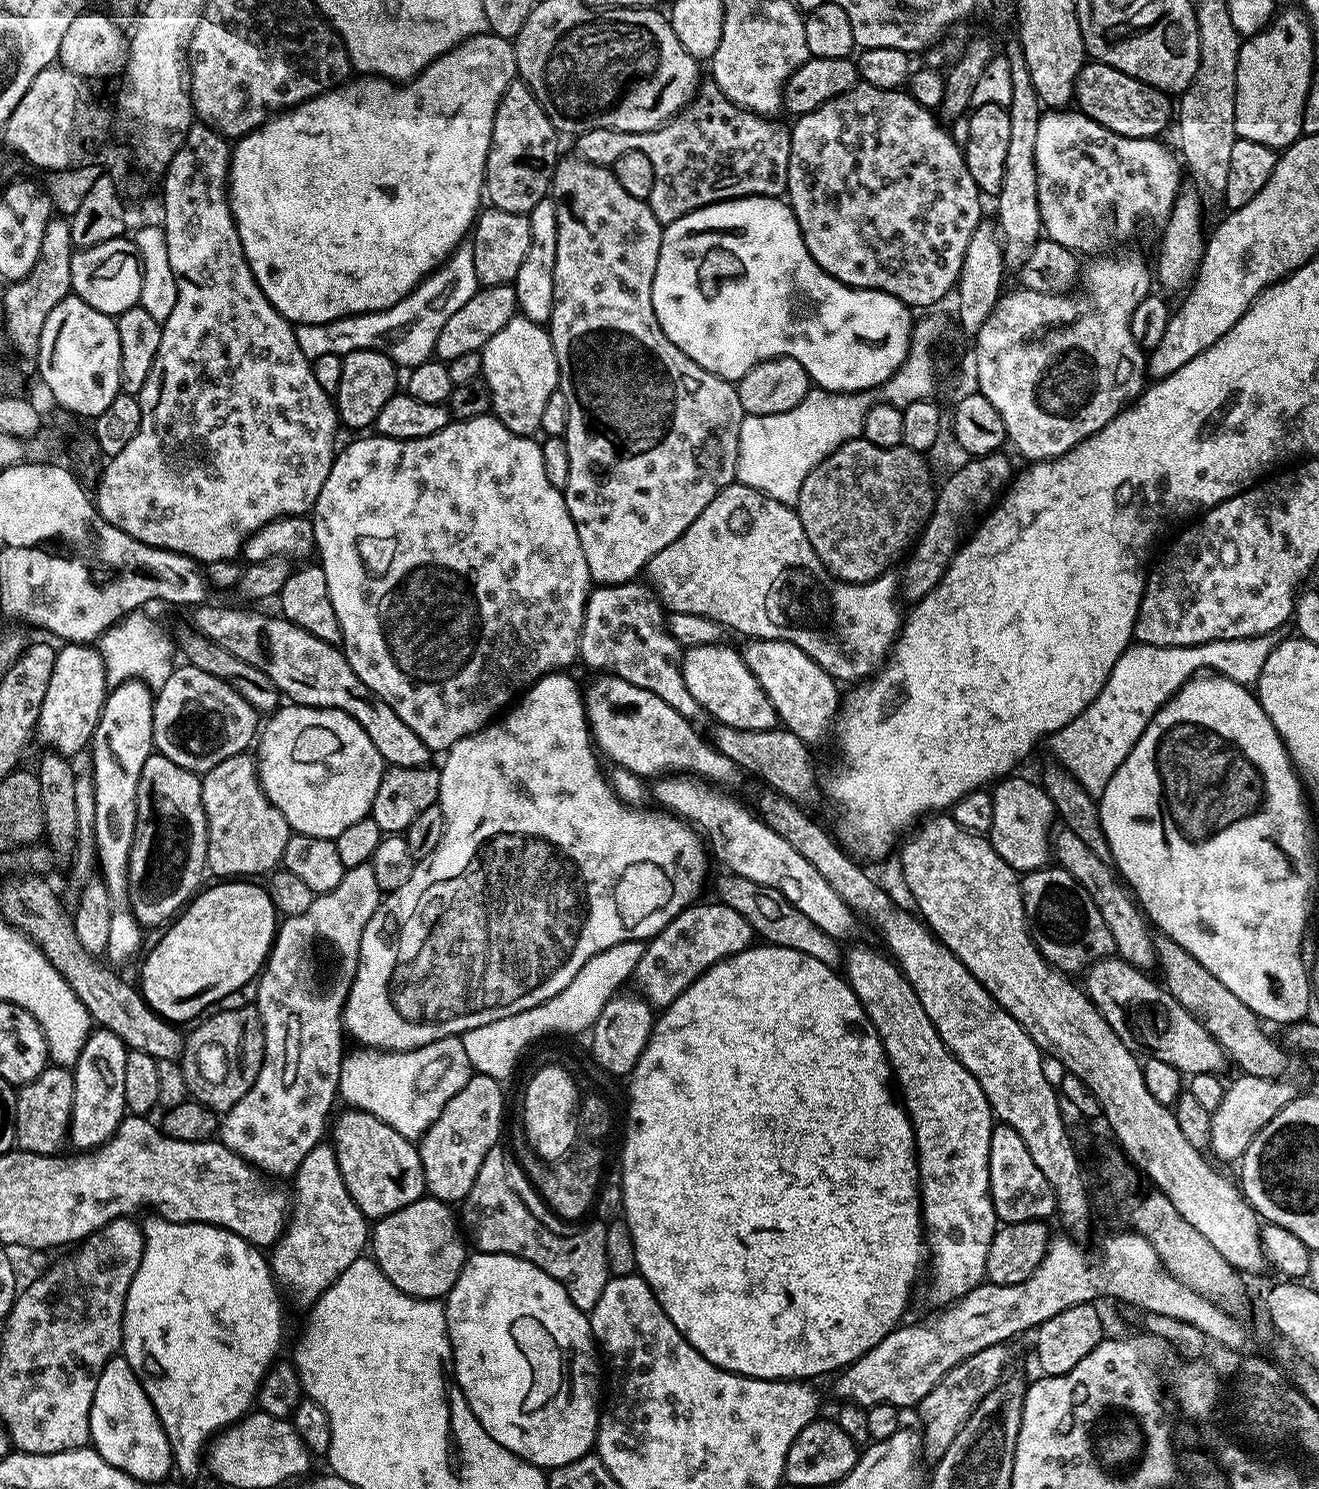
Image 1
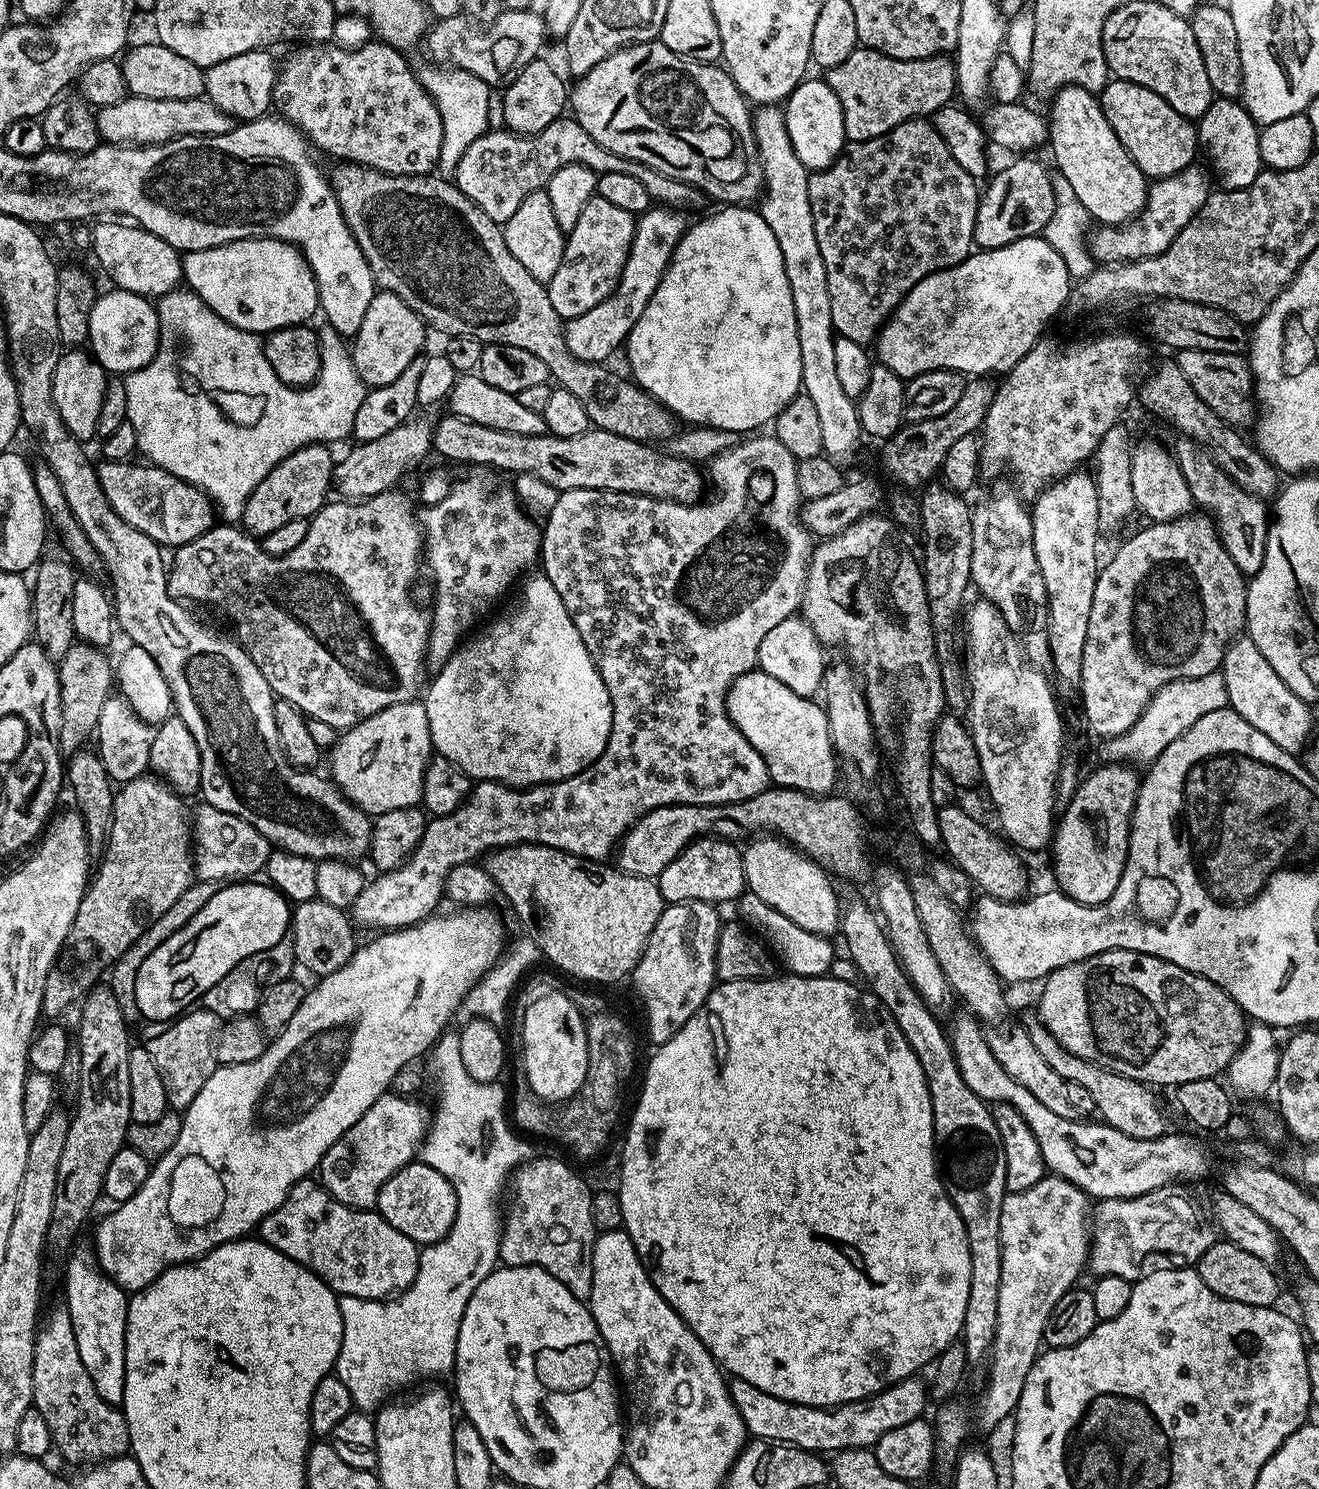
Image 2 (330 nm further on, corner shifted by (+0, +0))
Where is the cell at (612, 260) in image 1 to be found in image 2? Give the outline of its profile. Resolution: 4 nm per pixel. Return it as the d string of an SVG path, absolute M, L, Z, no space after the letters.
M593 196L574 230L566 233L562 266L550 278L547 290L550 294L550 306L561 318L571 318L578 314L586 314L586 310L594 310L616 289L622 270L626 266L626 258L630 254L630 242L634 238L637 217L631 212L606 202L606 198Z

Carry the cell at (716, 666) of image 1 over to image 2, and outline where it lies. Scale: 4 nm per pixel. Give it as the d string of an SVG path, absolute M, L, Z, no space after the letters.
M753 670L740 676L728 691L728 716L738 730L762 754L773 785L797 788L815 796L831 793L838 784L838 761L832 748L828 716L815 699L794 694L778 678Z

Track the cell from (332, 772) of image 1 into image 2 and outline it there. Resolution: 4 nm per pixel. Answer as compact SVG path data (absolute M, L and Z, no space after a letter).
M419 699L398 702L398 706L386 706L386 710L358 722L337 739L336 745L330 750L332 756L330 776L349 802L357 804L363 812L378 817L386 810L415 808L421 803L424 771L433 755L426 706Z

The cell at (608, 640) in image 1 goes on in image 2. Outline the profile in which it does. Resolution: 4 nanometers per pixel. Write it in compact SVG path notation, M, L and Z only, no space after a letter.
M775 435L756 436L741 439L733 448L720 452L710 461L710 484L717 488L713 500L705 499L694 504L676 504L672 500L659 500L653 496L639 496L629 492L607 492L606 490L566 490L559 493L557 502L547 513L542 524L542 541L540 560L542 574L550 578L554 590L566 602L566 610L573 616L574 626L578 626L578 634L582 634L582 642L586 642L586 650L603 678L606 690L612 703L612 729L610 738L602 750L602 754L589 768L582 768L570 776L553 780L550 784L536 784L533 788L511 788L509 784L500 784L496 780L481 780L473 783L471 793L458 810L445 816L429 819L424 826L424 833L418 842L412 857L402 866L392 872L377 875L376 881L365 883L362 894L358 894L358 902L350 909L350 919L353 925L372 930L397 930L409 928L412 924L420 924L437 911L440 900L445 899L444 883L454 870L454 866L462 866L479 861L498 848L509 848L515 844L541 844L581 856L587 860L607 861L617 851L624 835L637 824L646 814L671 804L738 804L741 800L749 800L765 792L769 786L768 767L746 742L746 738L734 726L728 716L728 691L740 676L753 671L758 665L758 646L762 646L762 638L778 626L786 618L797 615L804 598L804 583L808 577L808 562L812 559L814 537L804 523L800 521L800 505L802 497L798 486L796 465L798 461L776 440Z

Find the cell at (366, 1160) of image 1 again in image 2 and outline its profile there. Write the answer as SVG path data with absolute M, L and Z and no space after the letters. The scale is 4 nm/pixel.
M413 1162L400 1168L382 1186L376 1208L394 1230L402 1230L417 1246L427 1246L443 1240L456 1221L456 1191L452 1183L438 1170L423 1162Z

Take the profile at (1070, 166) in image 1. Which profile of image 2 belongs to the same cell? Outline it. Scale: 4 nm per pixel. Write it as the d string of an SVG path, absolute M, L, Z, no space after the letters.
M1194 162L1176 174L1153 179L1148 185L1144 209L1135 220L1128 220L1125 224L1100 224L1087 233L1093 261L1097 265L1107 266L1162 254L1162 250L1166 250L1170 242L1178 238L1182 226L1186 226L1186 222L1190 222L1190 218L1202 210L1210 191L1209 173L1205 172L1199 168L1199 163Z

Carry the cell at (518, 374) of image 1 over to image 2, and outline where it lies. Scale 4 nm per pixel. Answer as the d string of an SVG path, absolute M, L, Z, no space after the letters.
M653 206L647 212L639 213L634 238L630 242L630 254L616 282L616 289L601 304L594 306L594 310L586 310L586 314L571 317L564 324L566 346L574 358L604 364L619 348L621 351L625 347L630 330L634 330L634 322L642 318L642 310L646 310L654 290L658 290L658 282L664 277L674 250L684 236L684 216L683 211L663 206Z

